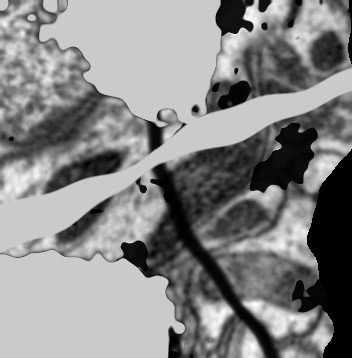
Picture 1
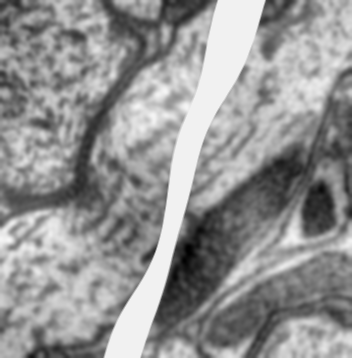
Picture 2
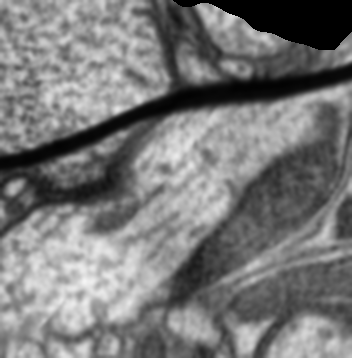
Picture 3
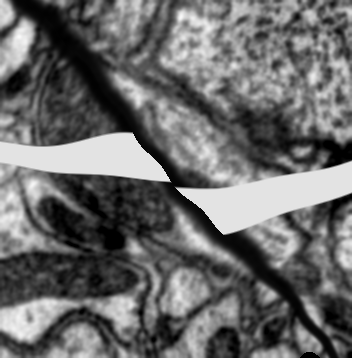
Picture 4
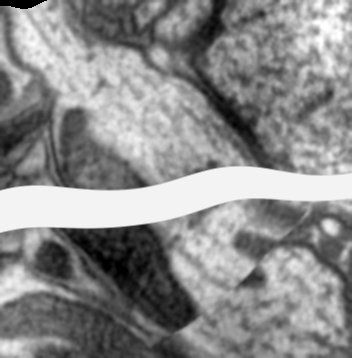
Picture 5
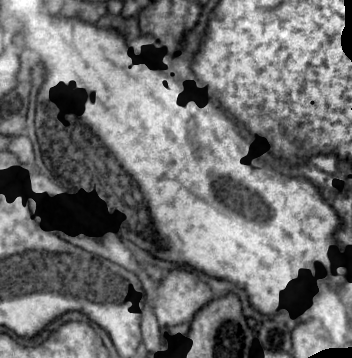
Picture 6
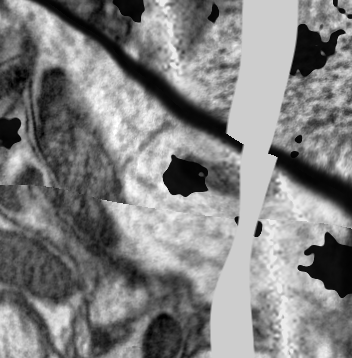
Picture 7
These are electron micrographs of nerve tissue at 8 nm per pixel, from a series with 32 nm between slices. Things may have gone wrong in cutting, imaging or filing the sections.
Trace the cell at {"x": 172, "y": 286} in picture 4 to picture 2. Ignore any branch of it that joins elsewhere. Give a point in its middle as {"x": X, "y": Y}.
{"x": 178, "y": 355}

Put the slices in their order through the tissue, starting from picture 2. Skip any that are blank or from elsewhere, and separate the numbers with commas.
2, 3, 5, 7, 1, 6, 4

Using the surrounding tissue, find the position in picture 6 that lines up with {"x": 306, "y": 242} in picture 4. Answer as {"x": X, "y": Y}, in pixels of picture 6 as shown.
{"x": 332, "y": 222}

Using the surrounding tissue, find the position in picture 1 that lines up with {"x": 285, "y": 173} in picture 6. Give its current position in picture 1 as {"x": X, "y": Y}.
{"x": 29, "y": 148}

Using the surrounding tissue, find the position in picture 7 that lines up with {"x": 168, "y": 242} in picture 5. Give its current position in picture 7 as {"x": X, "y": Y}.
{"x": 121, "y": 165}

